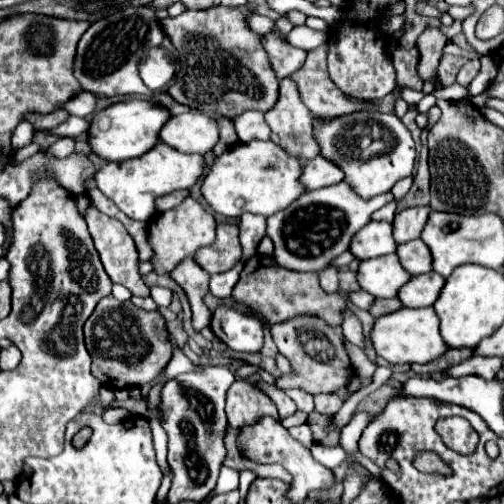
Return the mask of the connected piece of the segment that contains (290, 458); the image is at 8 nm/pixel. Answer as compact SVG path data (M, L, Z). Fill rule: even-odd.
M262 417L256 425L252 427L244 427L238 435L238 445L244 449L244 457L246 459L252 459L256 463L280 463L282 467L286 467L294 481L290 483L290 493L288 497L292 501L304 501L308 497L310 491L314 489L324 489L324 487L330 487L332 481L334 481L334 473L324 467L322 463L318 463L310 449L306 449L304 445L300 445L296 439L290 437L290 433L280 425L280 421L276 421L274 417Z

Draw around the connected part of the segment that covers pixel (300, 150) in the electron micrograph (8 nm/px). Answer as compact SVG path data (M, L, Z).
M286 77L280 81L280 95L276 105L266 113L266 123L272 129L270 139L286 149L290 155L308 161L320 151L312 133L312 113L300 99L296 83Z

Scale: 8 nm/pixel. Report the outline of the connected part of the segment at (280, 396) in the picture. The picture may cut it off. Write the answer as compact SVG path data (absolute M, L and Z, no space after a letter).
M258 381L258 385L274 399L274 403L276 403L276 407L278 407L278 415L280 415L280 419L284 419L284 417L290 417L290 415L294 415L298 409L296 409L296 403L286 395L286 393L282 393L278 387L272 387L272 385L266 385L264 381Z

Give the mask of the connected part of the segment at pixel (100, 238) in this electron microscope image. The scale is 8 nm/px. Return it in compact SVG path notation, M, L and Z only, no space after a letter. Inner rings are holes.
M92 205L90 209L86 211L86 223L88 223L88 229L90 229L90 235L94 239L94 245L100 253L100 259L104 263L104 269L108 273L108 277L112 279L112 283L120 283L124 285L126 289L130 289L132 295L138 295L138 297L148 297L150 295L150 289L146 287L140 271L138 271L138 253L136 253L136 245L132 241L132 237L128 235L128 231L124 229L124 225L120 225L120 221L116 219L110 219L108 215L96 211Z

